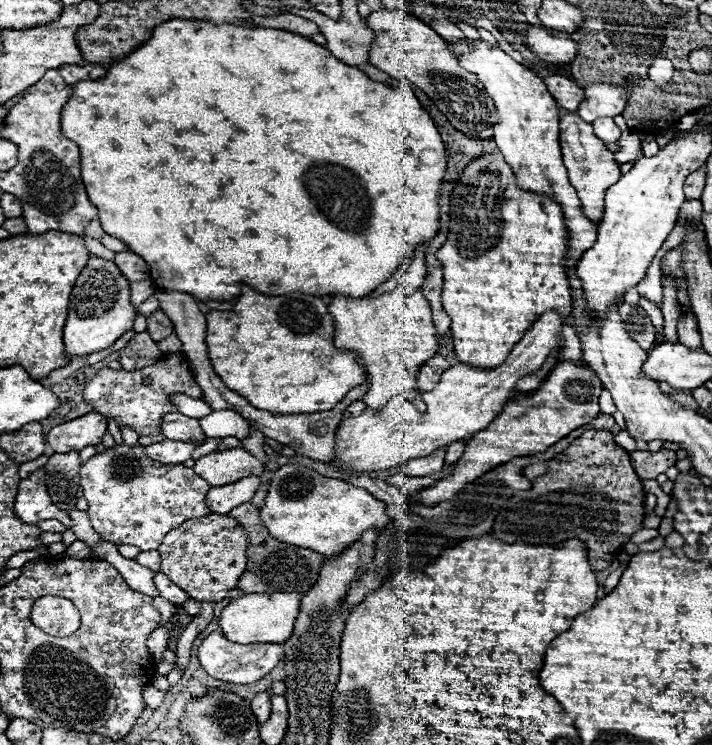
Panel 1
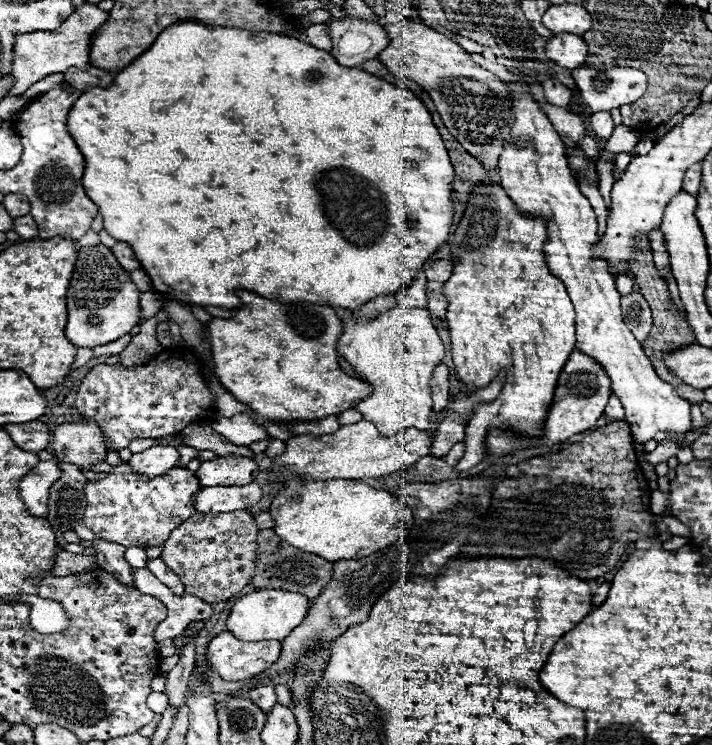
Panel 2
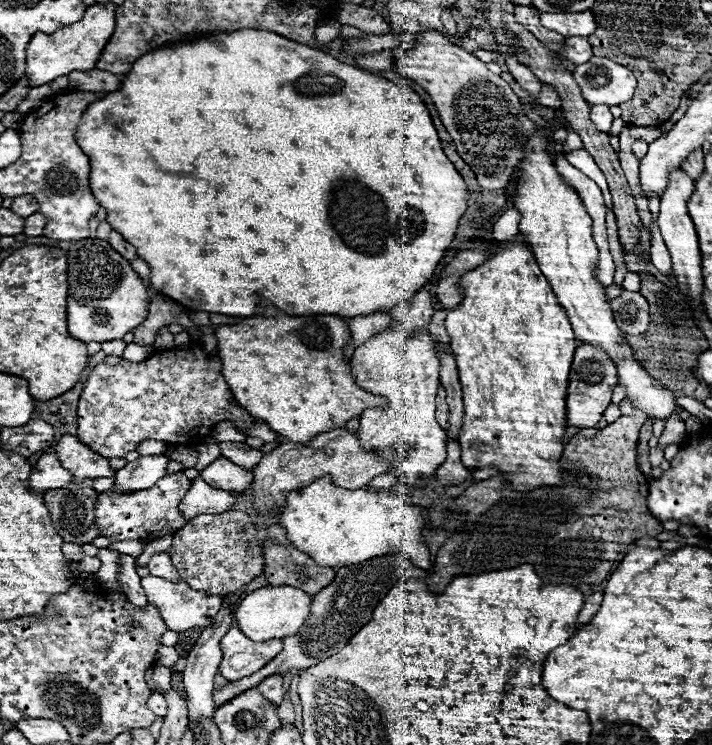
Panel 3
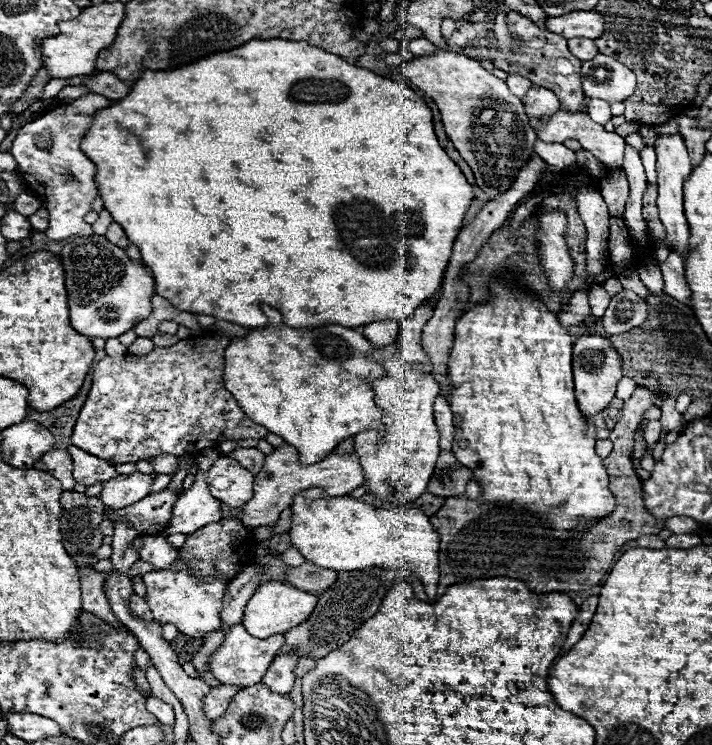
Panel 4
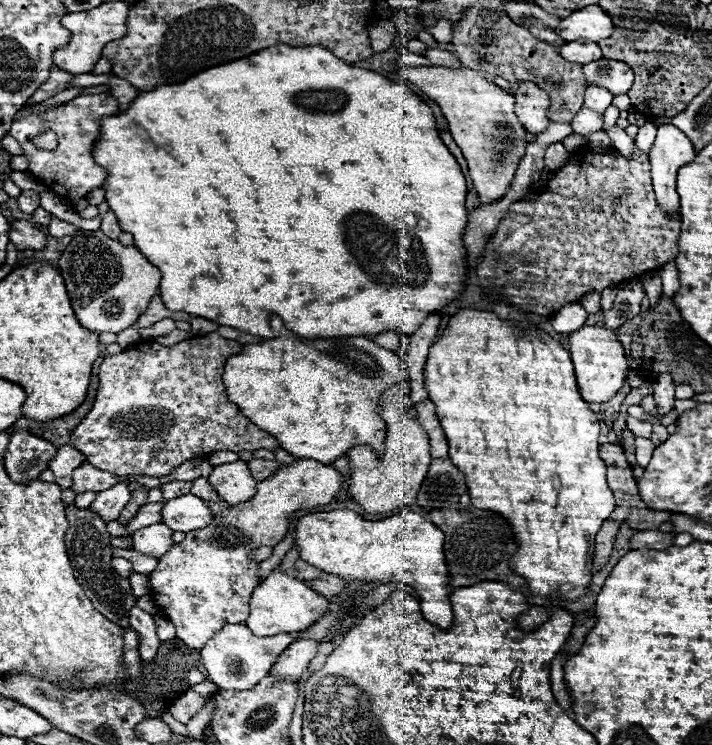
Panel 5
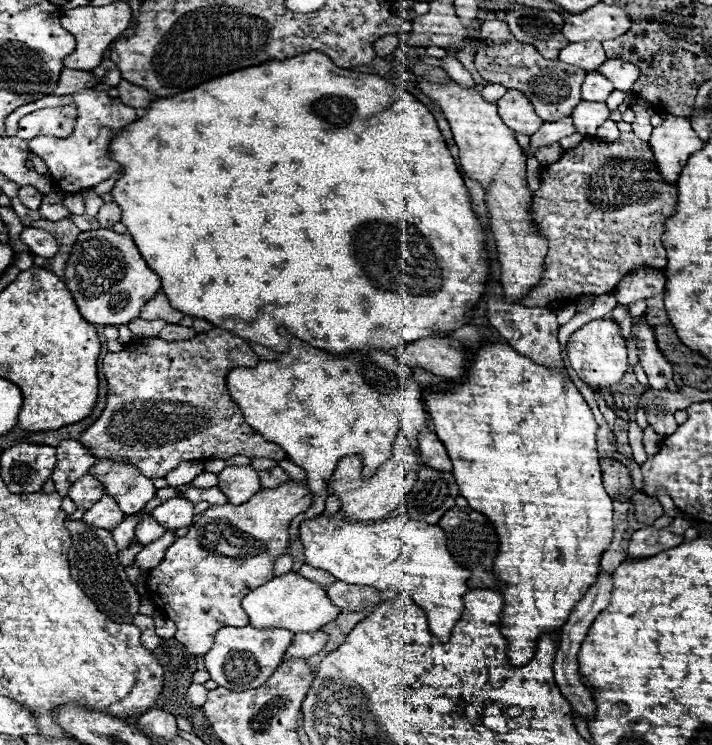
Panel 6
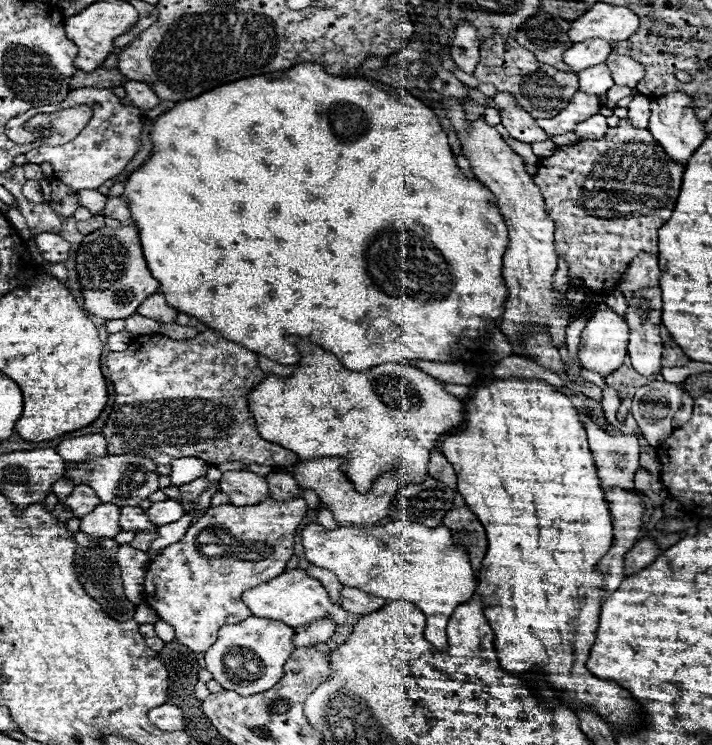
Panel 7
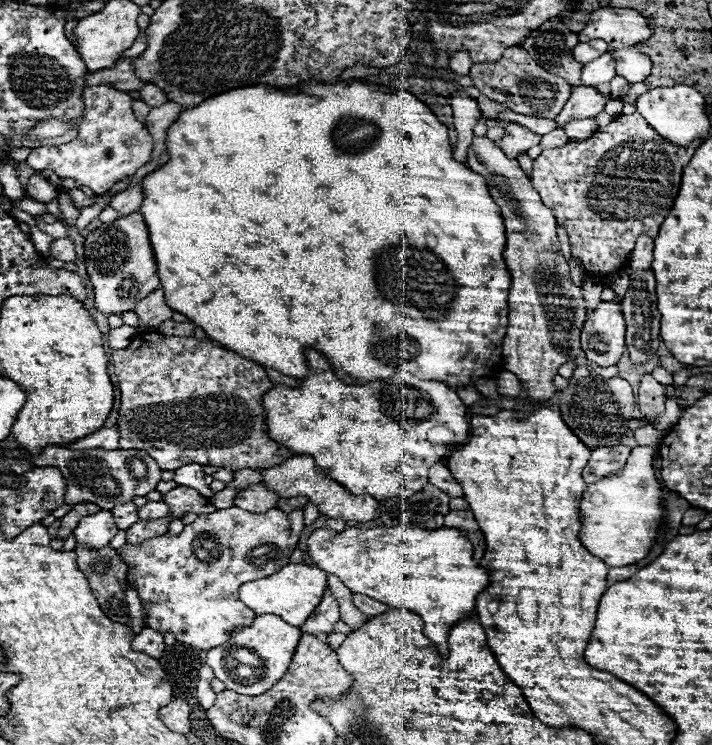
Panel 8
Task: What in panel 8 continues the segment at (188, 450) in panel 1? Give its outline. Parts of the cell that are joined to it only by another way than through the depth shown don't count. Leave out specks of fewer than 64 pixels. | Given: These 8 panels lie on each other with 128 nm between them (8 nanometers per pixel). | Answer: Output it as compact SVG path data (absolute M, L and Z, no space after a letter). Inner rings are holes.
M100 510L98 514L84 516L80 524L74 530L76 546L86 546L86 548L104 548L108 542L116 536L118 528L112 520L110 510Z

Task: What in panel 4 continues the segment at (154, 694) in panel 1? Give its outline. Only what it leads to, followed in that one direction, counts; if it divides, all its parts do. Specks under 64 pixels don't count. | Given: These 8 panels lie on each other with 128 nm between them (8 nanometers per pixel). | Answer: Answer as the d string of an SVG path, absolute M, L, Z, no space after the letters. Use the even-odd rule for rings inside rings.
M150 696L148 702L146 702L146 708L158 718L160 724L168 724L168 726L174 724L174 710L172 710L170 704L166 704L166 702L162 702L162 700Z

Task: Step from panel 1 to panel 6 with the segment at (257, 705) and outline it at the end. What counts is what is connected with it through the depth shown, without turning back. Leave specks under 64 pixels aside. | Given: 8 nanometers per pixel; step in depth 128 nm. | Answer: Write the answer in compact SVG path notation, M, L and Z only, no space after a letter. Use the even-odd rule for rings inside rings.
M322 630L316 632L302 632L302 634L294 634L290 648L286 650L284 660L294 660L294 658L310 658L314 654L318 654L328 642L328 634L324 634Z

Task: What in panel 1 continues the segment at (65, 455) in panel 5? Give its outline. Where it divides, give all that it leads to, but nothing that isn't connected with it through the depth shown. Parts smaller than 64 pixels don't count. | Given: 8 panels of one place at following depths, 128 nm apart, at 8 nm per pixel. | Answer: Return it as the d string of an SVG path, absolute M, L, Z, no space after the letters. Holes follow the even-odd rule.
M38 468L28 478L20 480L14 514L28 524L38 524L40 520L54 518L70 529L72 527L71 519L64 512L60 512L56 508L56 504L52 504L48 492L46 492L46 482L44 482L46 474L44 472L46 472L44 468Z

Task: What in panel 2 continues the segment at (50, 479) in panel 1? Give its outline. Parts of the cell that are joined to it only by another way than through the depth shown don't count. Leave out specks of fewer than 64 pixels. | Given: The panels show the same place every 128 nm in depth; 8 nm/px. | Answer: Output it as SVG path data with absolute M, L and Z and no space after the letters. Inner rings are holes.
M60 462L62 478L50 488L48 500L48 520L54 530L66 532L74 530L76 522L84 516L86 478L74 464Z

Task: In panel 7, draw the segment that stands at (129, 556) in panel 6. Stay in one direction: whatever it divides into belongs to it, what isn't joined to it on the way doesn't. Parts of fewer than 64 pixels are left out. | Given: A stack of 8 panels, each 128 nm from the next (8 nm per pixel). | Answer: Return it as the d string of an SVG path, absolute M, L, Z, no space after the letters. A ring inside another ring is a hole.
M154 530L154 532L136 532L136 538L130 542L130 546L136 548L136 550L148 552L150 550L150 544L154 542L156 536L158 536L158 530Z

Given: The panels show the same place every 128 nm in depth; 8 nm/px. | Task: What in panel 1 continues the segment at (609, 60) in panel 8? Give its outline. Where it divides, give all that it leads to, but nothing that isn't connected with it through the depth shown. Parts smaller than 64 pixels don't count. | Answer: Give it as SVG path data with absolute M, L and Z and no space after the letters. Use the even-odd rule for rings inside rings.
M602 118L602 120L594 120L594 134L602 140L602 142L616 142L620 138L620 128L614 124L612 118Z

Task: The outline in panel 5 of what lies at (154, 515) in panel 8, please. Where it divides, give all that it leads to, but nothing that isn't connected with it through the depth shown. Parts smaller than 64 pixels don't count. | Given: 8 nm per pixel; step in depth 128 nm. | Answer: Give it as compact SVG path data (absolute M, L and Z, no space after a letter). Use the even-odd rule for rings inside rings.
M194 494L166 500L162 508L162 522L174 532L192 532L198 528L206 528L212 518L212 510Z

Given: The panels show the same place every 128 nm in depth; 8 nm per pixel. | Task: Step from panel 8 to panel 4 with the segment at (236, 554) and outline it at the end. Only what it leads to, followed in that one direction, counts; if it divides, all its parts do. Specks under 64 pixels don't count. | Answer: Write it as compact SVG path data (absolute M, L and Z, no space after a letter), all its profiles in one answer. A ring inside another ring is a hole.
M286 444L286 446L274 450L272 454L266 456L264 468L262 468L262 472L256 474L256 480L254 480L254 496L250 502L246 502L242 506L238 520L248 532L256 530L258 526L274 526L280 518L280 512L284 508L292 506L294 498L300 492L304 492L308 488L322 488L324 496L334 498L334 496L346 496L348 492L362 486L362 482L364 482L364 472L362 472L360 462L354 454L340 456L340 454L332 452L328 458L324 458L312 466L304 466L300 462L298 450L294 446ZM178 560L164 570L152 570L142 576L146 584L146 602L154 614L156 622L170 622L174 624L182 634L204 640L210 632L222 628L222 598L226 594L226 588L230 580L214 574L214 576L192 576L188 572L188 566Z

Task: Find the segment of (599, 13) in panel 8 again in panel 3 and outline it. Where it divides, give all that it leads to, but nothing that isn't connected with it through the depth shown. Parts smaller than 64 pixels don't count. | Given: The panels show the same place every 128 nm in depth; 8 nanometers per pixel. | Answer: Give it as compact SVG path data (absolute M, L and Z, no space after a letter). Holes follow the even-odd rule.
M590 10L586 12L564 12L564 14L540 14L542 26L548 30L554 30L562 36L582 36L588 38L596 30L594 14Z

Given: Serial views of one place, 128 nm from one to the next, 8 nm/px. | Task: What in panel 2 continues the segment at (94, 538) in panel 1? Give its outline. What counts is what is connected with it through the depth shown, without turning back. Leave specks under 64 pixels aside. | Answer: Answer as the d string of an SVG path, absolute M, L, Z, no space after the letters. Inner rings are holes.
M94 540L92 542L96 554L96 560L100 564L102 570L110 572L120 584L126 586L134 586L134 574L132 574L132 566L124 560L126 548L118 546L118 544L110 544L106 540Z

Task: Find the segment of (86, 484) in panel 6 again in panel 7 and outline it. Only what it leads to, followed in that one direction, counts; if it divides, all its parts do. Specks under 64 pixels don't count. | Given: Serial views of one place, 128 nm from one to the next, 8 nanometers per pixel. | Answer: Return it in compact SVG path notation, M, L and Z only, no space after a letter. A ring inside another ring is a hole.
M82 484L82 486L74 488L74 492L68 496L68 500L64 504L72 512L74 518L82 518L82 516L86 516L86 512L92 512L100 504L100 498L96 496L96 492L90 486Z

